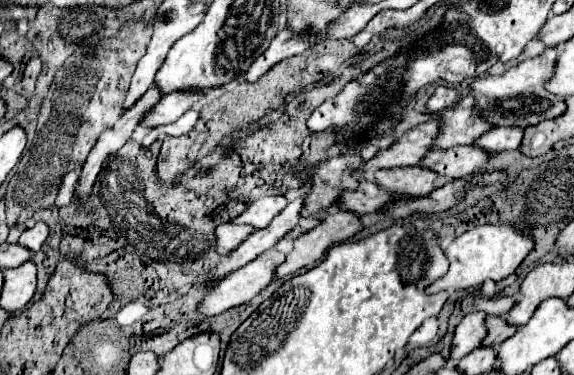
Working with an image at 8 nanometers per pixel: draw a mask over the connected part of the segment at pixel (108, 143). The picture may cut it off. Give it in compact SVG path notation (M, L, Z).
M151 86L149 92L145 92L145 96L141 96L141 100L129 112L125 112L113 128L109 128L101 134L101 138L97 140L95 148L91 150L91 154L89 154L85 166L83 166L79 188L77 188L79 198L85 198L91 192L105 158L115 154L131 138L133 130L137 128L137 120L141 120L141 112L145 112L145 108L153 106L157 98L161 98L161 92L157 92L157 88Z

